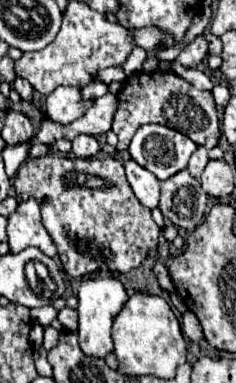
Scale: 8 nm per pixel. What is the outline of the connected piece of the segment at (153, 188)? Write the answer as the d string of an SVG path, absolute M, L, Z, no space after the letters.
M135 160L125 162L125 172L127 172L127 180L129 180L137 200L147 208L157 208L159 190L161 190L161 182L157 180L157 176L153 172L145 170L143 166L139 166Z

